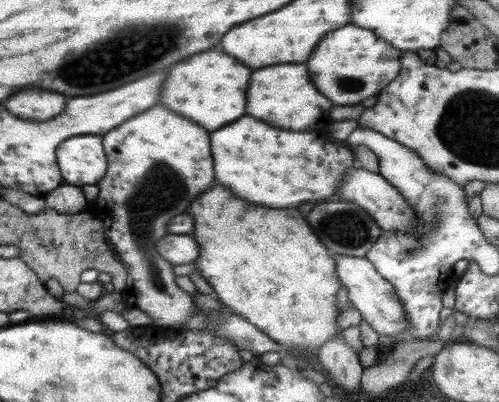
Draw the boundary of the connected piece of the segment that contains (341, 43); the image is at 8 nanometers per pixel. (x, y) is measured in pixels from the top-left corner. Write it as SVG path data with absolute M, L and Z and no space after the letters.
M345 25L335 33L327 33L319 43L319 49L307 61L315 85L335 101L335 105L355 105L367 97L375 97L393 80L398 79L402 71L402 50L395 49L385 39L375 37L373 31L361 29L357 25Z

